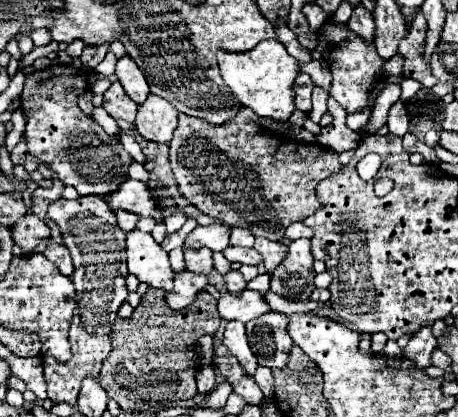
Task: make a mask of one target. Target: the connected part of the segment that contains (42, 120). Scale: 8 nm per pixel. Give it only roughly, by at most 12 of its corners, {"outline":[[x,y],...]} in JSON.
{"outline":[[88,66],[32,72],[28,152],[78,194],[128,178],[120,140],[78,108]]}

